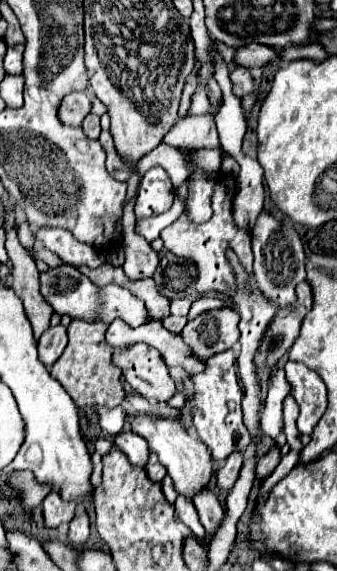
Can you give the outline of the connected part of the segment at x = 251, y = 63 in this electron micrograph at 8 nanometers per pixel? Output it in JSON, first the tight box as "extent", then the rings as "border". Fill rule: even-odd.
{"extent":[234,43,276,69],"border":[[[252,43],[252,45],[244,45],[244,47],[236,49],[234,63],[236,65],[242,65],[246,69],[252,69],[252,67],[266,65],[274,57],[276,57],[276,51],[274,49],[270,49],[266,45],[260,45],[260,43]]]}

